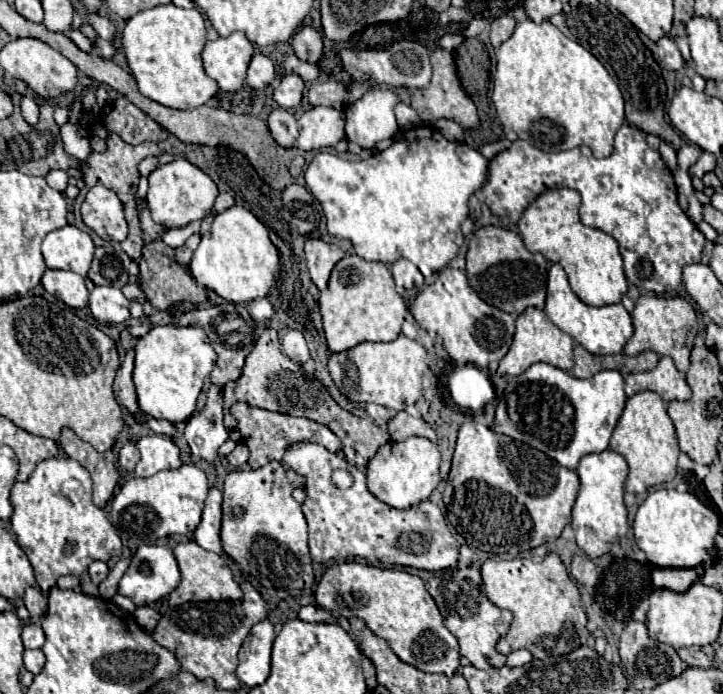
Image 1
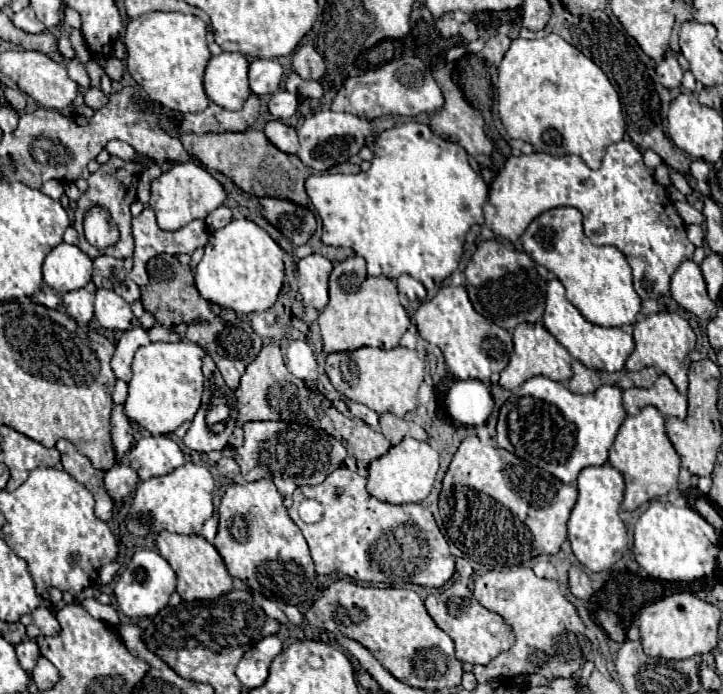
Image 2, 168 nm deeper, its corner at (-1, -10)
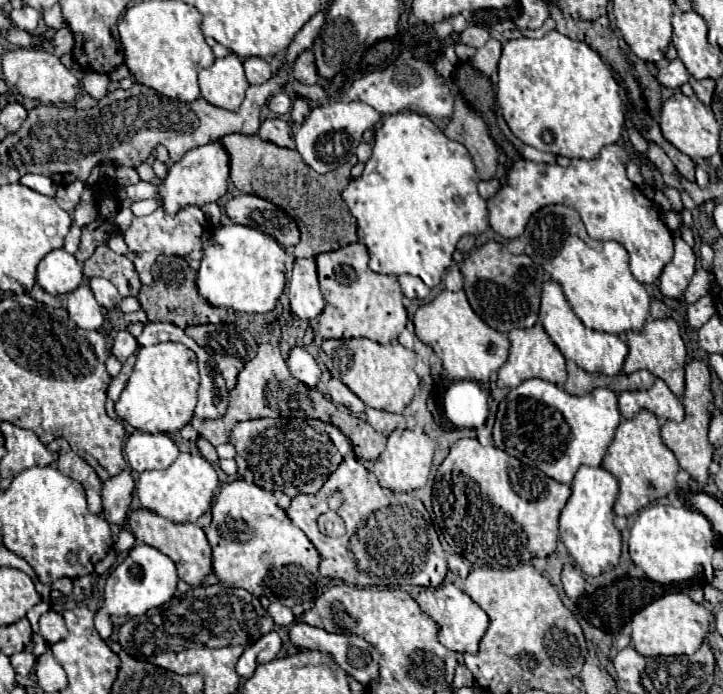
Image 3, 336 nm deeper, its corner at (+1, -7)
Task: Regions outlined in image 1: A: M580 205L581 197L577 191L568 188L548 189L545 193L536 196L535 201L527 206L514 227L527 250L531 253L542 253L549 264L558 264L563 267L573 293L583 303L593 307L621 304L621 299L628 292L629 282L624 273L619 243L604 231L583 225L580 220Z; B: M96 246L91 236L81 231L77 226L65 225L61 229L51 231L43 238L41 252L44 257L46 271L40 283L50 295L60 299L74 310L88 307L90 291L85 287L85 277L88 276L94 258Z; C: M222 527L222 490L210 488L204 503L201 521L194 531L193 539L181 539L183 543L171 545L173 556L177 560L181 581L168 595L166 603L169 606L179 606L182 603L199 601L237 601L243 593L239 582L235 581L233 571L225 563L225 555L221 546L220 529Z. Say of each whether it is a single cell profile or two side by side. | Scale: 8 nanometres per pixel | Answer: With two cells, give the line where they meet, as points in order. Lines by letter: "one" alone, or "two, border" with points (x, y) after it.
A: one
B: two, border (46, 269), (72, 270), (84, 277)
C: two, border (192, 539), (201, 546), (223, 555)

